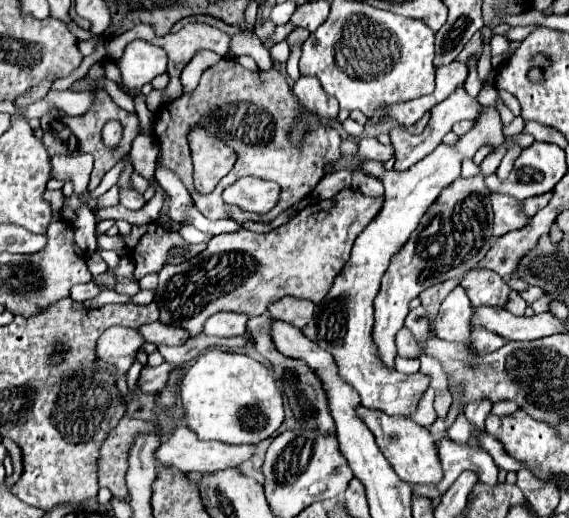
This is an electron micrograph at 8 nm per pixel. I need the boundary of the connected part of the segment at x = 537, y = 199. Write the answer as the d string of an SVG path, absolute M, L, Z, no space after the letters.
M547 192L547 194L541 194L541 196L533 196L533 198L527 198L525 202L523 202L523 210L529 214L529 216L533 216L533 214L537 214L539 210L541 210L541 206L545 208L547 206L547 202L551 200L551 192Z

